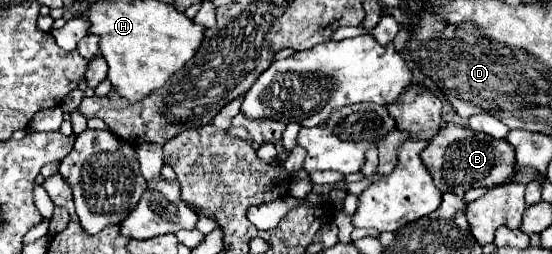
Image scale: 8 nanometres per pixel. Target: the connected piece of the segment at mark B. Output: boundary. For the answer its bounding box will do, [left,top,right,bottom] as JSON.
[421,123,515,195]

